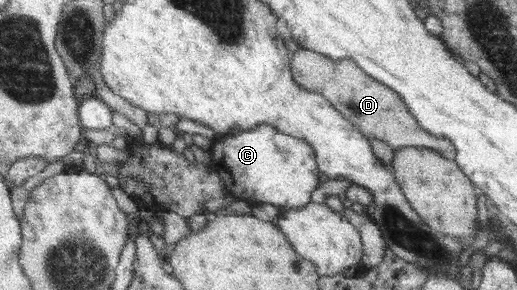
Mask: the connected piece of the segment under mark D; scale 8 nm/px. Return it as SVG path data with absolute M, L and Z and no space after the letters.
M300 49L292 55L292 72L298 84L307 90L321 93L332 103L344 119L348 119L360 133L369 139L378 139L386 143L394 152L398 148L426 148L440 154L447 160L453 160L455 149L450 140L436 137L418 125L410 115L402 98L393 89L368 77L354 61L350 59L332 60L330 57L310 49Z

